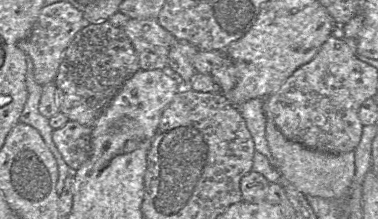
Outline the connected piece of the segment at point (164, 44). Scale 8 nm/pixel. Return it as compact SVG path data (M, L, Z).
M129 18L121 28L130 40L137 54L141 70L162 70L168 65L168 55L176 39L169 31L159 24L157 18Z

